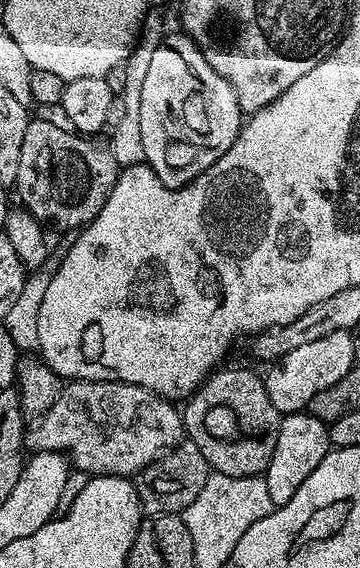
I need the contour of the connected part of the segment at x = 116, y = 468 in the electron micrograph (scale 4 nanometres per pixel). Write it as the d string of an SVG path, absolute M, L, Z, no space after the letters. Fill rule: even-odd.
M73 380L62 389L59 400L36 419L25 431L25 450L29 452L55 452L71 459L72 465L86 476L110 474L116 478L129 478L146 470L152 462L163 457L166 450L181 445L186 437L185 419L172 401L160 398L142 386L126 382L82 382Z

